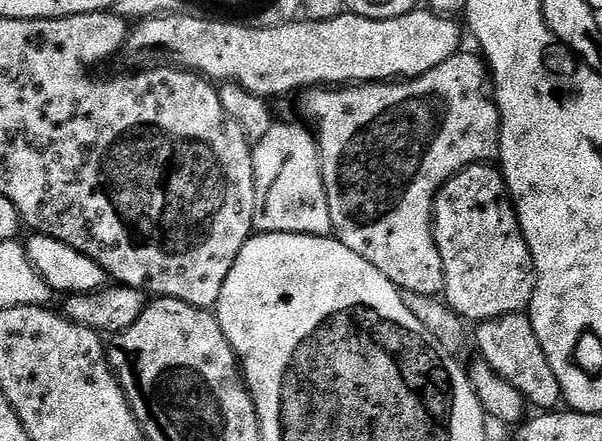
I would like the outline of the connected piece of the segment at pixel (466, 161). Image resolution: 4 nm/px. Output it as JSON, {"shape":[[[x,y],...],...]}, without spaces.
{"shape":[[[465,53],[453,55],[451,59],[444,61],[444,65],[436,65],[436,69],[428,69],[428,73],[418,75],[415,79],[389,83],[312,87],[303,90],[300,95],[303,115],[301,118],[312,128],[322,156],[322,177],[332,213],[333,234],[341,243],[348,245],[352,253],[360,253],[360,257],[364,257],[368,265],[376,265],[376,269],[380,269],[380,273],[384,273],[384,277],[388,277],[388,281],[392,281],[395,287],[402,291],[432,296],[437,296],[442,291],[444,265],[440,261],[440,249],[434,244],[434,198],[437,197],[438,190],[456,172],[471,167],[473,163],[486,163],[498,159],[498,134],[502,131],[502,122],[498,120],[498,106],[495,105],[488,90],[488,68],[477,54],[474,55],[465,55]]]}

